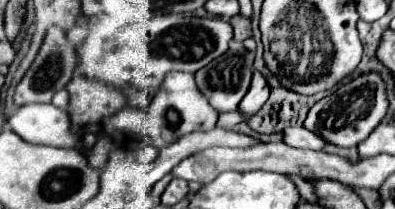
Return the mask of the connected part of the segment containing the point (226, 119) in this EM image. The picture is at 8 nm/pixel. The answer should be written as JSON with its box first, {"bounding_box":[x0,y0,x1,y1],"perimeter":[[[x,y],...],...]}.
{"bounding_box":[219,111,249,127],"perimeter":[[[229,111],[229,113],[223,113],[219,117],[219,125],[221,127],[233,127],[233,125],[237,125],[241,121],[247,121],[247,119],[249,119],[249,115],[245,115],[241,111]]]}

